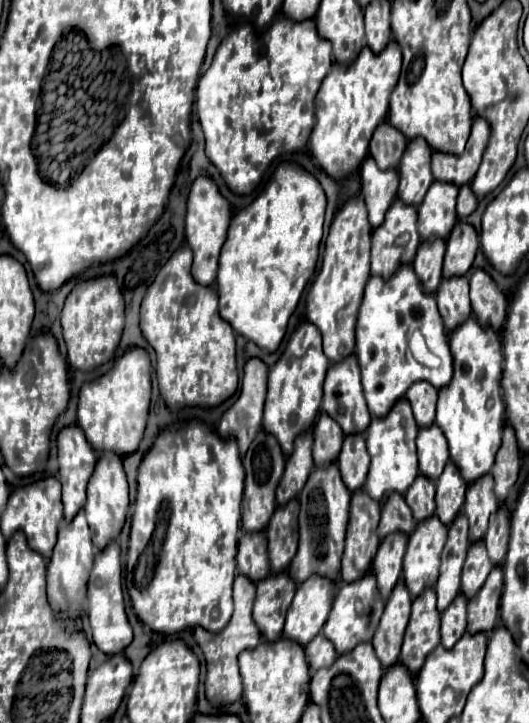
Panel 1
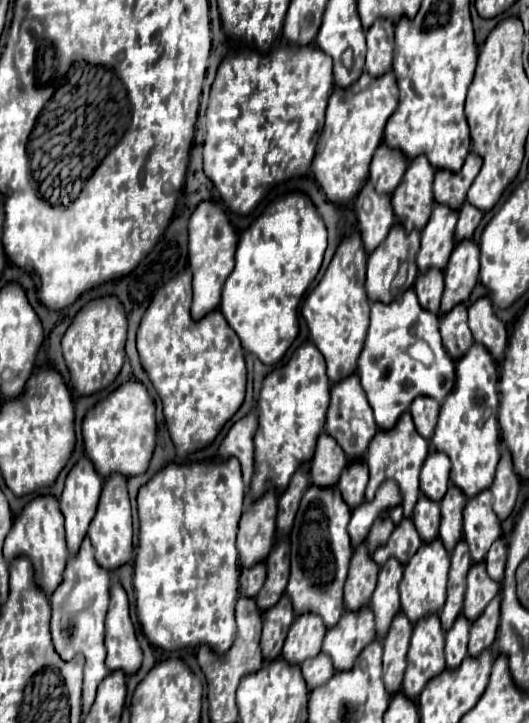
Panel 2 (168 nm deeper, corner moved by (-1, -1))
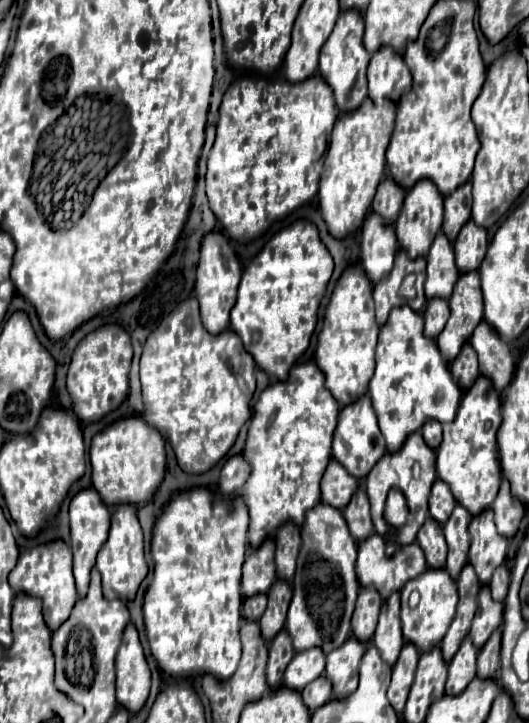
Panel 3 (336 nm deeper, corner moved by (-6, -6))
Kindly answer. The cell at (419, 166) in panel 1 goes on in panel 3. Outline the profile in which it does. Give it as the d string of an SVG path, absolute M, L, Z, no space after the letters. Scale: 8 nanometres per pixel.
M431 180L417 182L407 192L401 214L395 222L395 234L397 234L397 242L399 242L401 250L407 252L409 258L419 258L419 256L425 258L435 234L441 230L441 222L443 222L443 196L439 194L437 186Z

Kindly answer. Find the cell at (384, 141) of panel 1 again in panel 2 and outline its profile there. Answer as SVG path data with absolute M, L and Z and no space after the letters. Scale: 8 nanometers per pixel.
M382 143L370 163L370 181L374 183L376 193L394 193L406 171L406 165L406 157L400 149L390 149L386 143Z

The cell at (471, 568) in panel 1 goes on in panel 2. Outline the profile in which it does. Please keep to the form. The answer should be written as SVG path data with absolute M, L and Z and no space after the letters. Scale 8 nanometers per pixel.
M484 561L474 563L466 577L466 597L464 597L464 611L462 611L466 619L474 621L498 591L500 585L486 573Z

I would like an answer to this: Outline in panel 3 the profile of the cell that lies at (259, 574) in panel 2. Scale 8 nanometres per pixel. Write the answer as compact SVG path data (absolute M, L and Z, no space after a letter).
M257 594L253 598L247 598L243 602L243 618L257 622L263 616L265 608L267 608L267 596L265 594Z

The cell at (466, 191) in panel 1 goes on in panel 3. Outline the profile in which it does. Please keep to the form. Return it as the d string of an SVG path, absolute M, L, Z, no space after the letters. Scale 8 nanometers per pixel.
M469 220L461 228L461 232L453 244L453 250L455 250L455 264L461 274L477 270L479 262L483 262L483 254L487 252L485 228L479 228L473 220Z

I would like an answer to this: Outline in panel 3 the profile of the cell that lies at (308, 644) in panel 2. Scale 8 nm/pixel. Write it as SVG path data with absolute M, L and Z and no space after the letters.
M321 648L297 652L285 670L283 686L301 692L309 682L323 676L323 672L325 672L325 654Z

